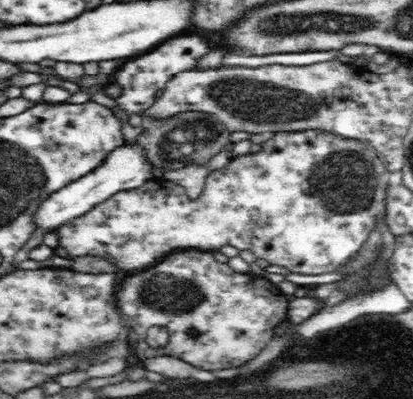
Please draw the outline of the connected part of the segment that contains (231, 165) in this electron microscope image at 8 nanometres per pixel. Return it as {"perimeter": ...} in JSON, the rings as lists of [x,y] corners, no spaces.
{"perimeter":[[[321,129],[305,130],[299,132],[275,132],[273,137],[259,144],[260,150],[256,153],[248,153],[245,156],[239,156],[230,160],[224,167],[212,171],[207,175],[204,188],[196,199],[190,199],[185,193],[185,188],[178,184],[167,181],[163,177],[157,177],[147,180],[139,188],[129,188],[129,190],[119,190],[111,194],[107,200],[94,205],[89,212],[83,213],[77,218],[64,223],[55,229],[58,238],[58,246],[66,248],[69,256],[109,256],[113,263],[120,268],[122,272],[135,272],[139,269],[145,269],[155,265],[167,255],[197,249],[199,251],[214,252],[221,246],[234,246],[238,250],[250,250],[256,258],[261,258],[268,264],[283,266],[289,272],[295,274],[325,274],[325,272],[335,272],[337,264],[345,262],[351,254],[363,248],[367,242],[371,231],[377,226],[378,218],[381,218],[383,208],[385,208],[385,186],[389,183],[391,171],[377,172],[375,164],[381,164],[381,159],[376,150],[363,140],[353,140],[342,138],[332,132]]]}

